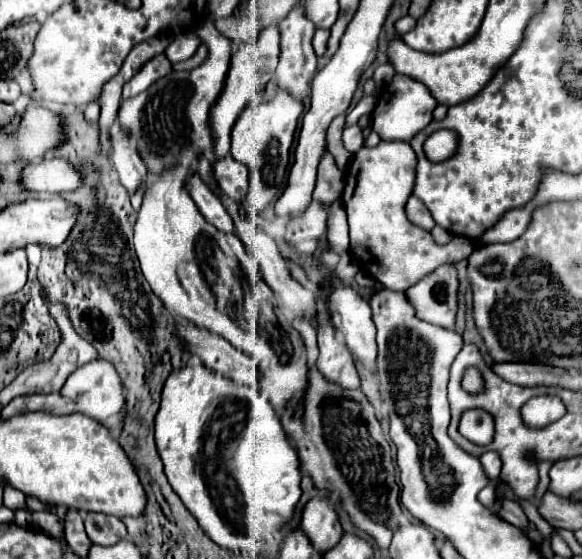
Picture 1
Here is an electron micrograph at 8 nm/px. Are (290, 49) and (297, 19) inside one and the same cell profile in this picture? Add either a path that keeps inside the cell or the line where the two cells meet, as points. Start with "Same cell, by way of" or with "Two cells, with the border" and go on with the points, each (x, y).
Same cell, by way of (295, 34)

